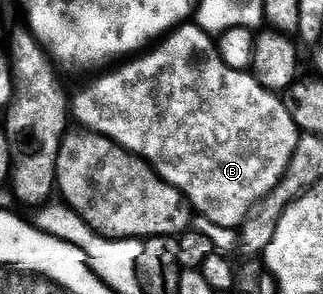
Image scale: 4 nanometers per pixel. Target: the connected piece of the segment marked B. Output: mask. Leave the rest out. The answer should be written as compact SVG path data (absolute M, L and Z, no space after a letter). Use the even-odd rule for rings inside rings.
M187 23L178 26L173 33L161 38L149 51L119 64L113 71L106 71L95 85L84 90L78 98L72 101L72 117L81 128L89 129L92 133L99 133L108 139L112 139L120 147L128 152L143 157L157 173L172 187L182 192L183 197L190 203L191 210L195 214L206 217L212 223L220 223L220 227L238 229L242 227L252 211L257 210L260 204L280 184L282 177L288 171L292 162L293 153L296 151L300 136L300 130L288 115L285 100L279 94L264 88L253 72L245 69L233 69L224 63L224 59L218 54L215 38L206 33L197 23Z

